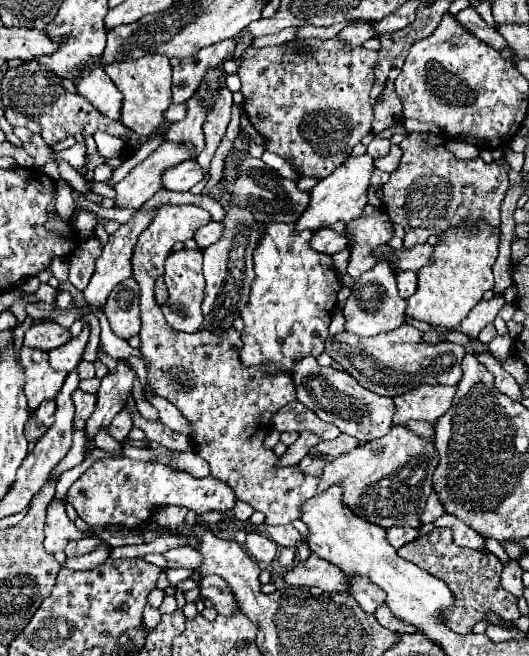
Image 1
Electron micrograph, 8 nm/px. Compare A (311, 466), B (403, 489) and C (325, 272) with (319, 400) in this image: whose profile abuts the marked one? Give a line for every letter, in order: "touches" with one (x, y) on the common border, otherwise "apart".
A: touches (350, 435)
B: touches (379, 437)
C: touches (301, 359)

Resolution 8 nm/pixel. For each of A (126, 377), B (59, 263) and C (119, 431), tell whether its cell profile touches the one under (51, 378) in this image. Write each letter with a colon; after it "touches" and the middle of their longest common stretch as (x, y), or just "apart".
A: apart
B: apart
C: apart

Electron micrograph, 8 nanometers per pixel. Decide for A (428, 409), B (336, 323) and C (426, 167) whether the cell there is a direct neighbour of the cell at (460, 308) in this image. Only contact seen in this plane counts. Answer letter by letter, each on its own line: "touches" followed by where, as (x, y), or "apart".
A: apart
B: apart
C: touches (487, 224)

